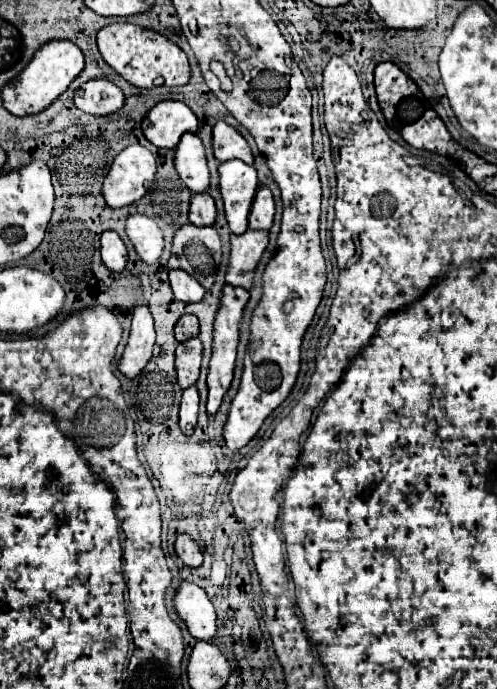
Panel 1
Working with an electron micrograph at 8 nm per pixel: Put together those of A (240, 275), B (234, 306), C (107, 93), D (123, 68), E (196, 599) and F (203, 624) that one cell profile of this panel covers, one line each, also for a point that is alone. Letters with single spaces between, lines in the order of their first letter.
A
B
C
D
E F

